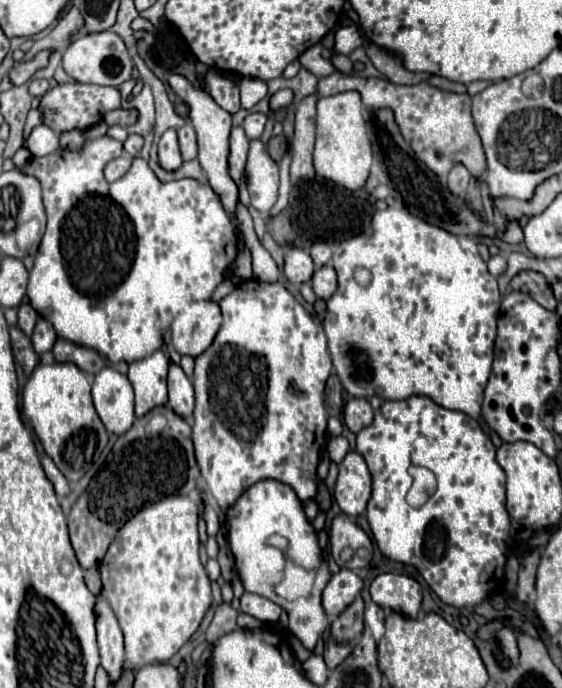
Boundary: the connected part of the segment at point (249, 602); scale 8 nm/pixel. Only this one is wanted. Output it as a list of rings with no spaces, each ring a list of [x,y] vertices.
[[[245,592],[241,596],[241,612],[261,620],[261,622],[277,622],[279,616],[281,616],[281,606],[277,606],[275,602],[263,598],[263,596],[257,596],[257,594],[251,594],[251,592]]]

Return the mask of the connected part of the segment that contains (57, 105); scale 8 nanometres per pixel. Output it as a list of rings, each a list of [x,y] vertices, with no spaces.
[[[81,82],[57,84],[55,88],[49,88],[47,92],[43,92],[43,96],[39,96],[39,110],[43,116],[43,124],[53,128],[57,134],[69,130],[87,130],[103,122],[103,116],[119,106],[121,106],[119,88],[99,84],[81,84]]]

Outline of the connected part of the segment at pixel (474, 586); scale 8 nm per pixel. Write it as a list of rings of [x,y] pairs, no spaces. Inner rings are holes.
[[[411,396],[407,400],[387,400],[381,404],[381,408],[375,412],[375,420],[371,426],[363,428],[359,434],[357,434],[357,452],[363,454],[367,466],[369,466],[369,472],[371,472],[371,478],[373,478],[373,494],[367,502],[367,520],[369,520],[369,526],[371,526],[371,532],[373,532],[373,538],[379,546],[379,550],[391,558],[391,560],[399,560],[403,564],[413,564],[421,576],[425,578],[425,582],[433,588],[433,592],[445,602],[445,604],[451,604],[451,606],[457,606],[457,608],[463,608],[463,606],[477,606],[481,604],[485,598],[489,598],[493,594],[493,590],[498,592],[502,587],[504,578],[504,568],[507,561],[507,552],[509,547],[510,537],[510,516],[505,508],[505,472],[503,468],[497,464],[497,458],[495,458],[495,446],[491,442],[491,438],[483,432],[483,428],[479,426],[477,420],[469,418],[465,412],[459,412],[459,410],[447,410],[439,404],[435,404],[431,398],[427,396]],[[411,464],[417,464],[417,466],[425,466],[429,468],[435,478],[437,478],[437,488],[435,492],[427,498],[427,502],[419,508],[413,508],[405,502],[405,494],[407,490],[411,488],[411,476],[409,476],[409,466]]]

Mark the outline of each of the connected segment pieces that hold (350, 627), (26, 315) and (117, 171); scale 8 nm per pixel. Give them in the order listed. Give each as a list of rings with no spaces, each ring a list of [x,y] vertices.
[[[357,596],[333,622],[331,636],[337,644],[349,644],[363,632],[363,600]]]
[[[21,304],[21,306],[19,306],[19,322],[17,322],[17,326],[19,326],[27,336],[31,336],[37,318],[39,318],[39,314],[31,308],[31,304]]]
[[[129,156],[111,160],[111,162],[105,166],[105,178],[107,178],[107,182],[113,182],[113,180],[121,178],[121,176],[131,168],[131,162],[133,162],[133,158],[129,158]]]

